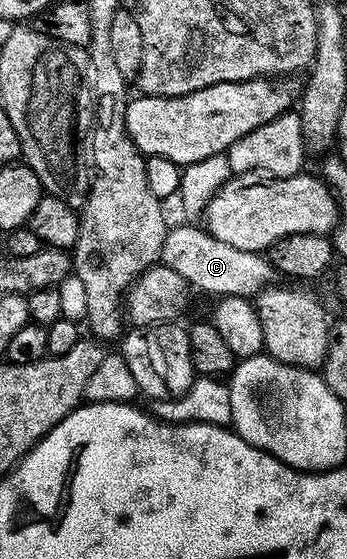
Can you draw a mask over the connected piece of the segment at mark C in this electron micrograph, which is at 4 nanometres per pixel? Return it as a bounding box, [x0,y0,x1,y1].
[160,222,275,298]

